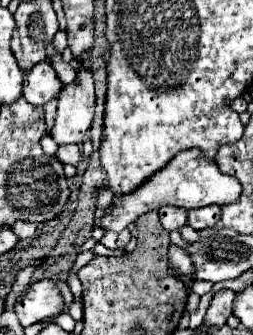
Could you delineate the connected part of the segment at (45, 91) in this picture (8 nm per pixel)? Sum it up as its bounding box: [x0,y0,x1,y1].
[22,63,62,105]

